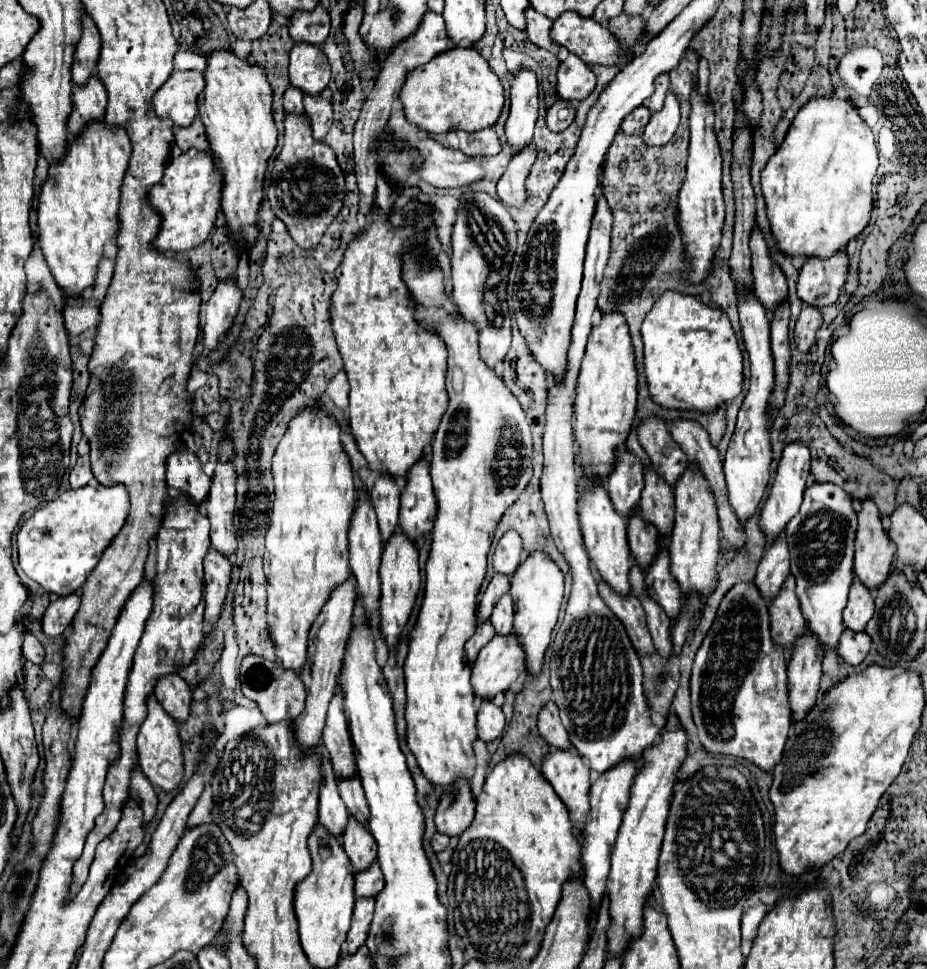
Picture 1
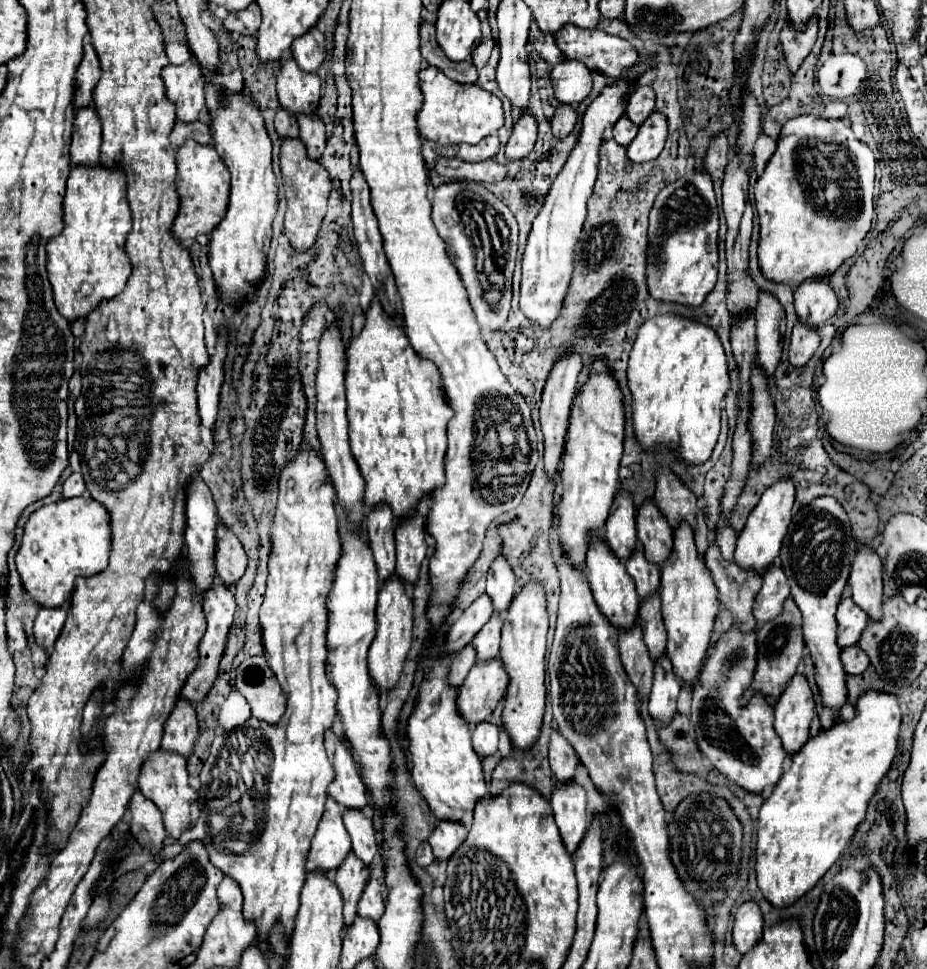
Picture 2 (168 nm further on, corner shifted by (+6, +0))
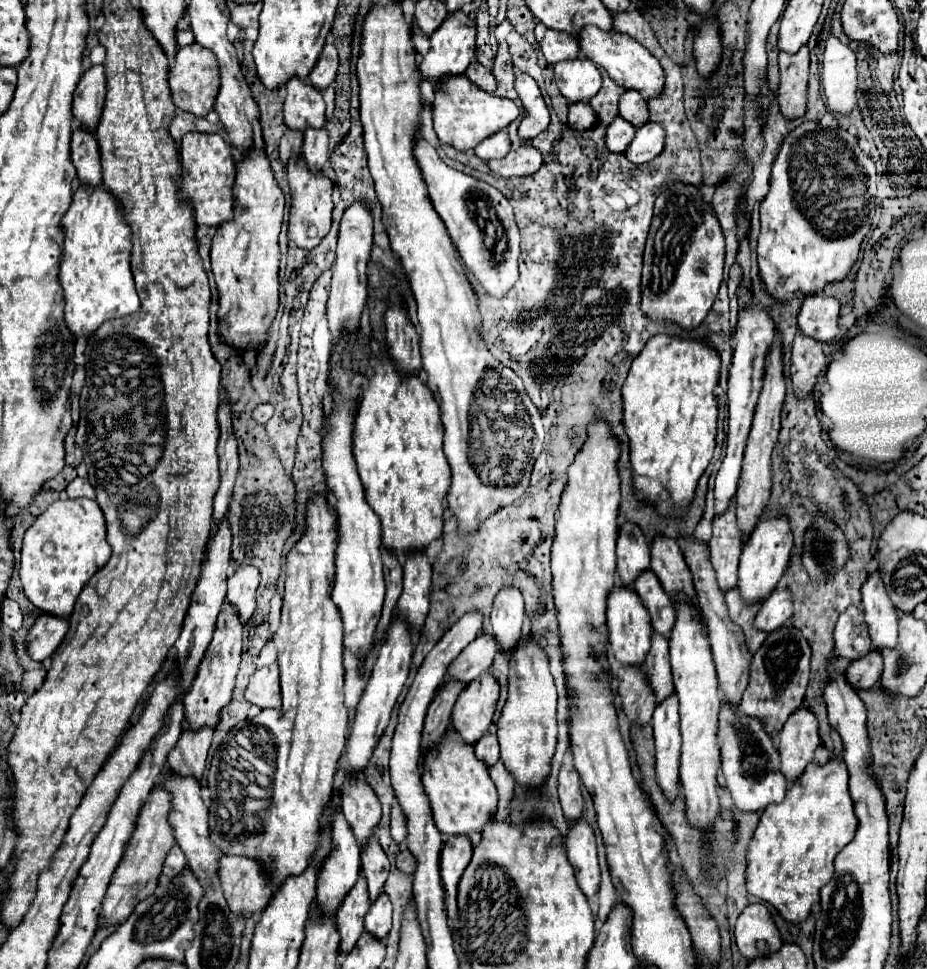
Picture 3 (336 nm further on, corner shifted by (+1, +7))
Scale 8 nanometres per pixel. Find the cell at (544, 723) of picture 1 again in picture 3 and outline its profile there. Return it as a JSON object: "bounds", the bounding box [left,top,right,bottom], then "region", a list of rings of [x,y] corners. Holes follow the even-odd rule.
{"bounds":[559,766,583,824],"region":[[[565,766],[561,768],[561,772],[559,772],[559,800],[561,800],[563,814],[569,820],[569,824],[583,816],[583,798],[581,798],[579,782],[581,782],[581,778],[577,772],[569,772]]]}

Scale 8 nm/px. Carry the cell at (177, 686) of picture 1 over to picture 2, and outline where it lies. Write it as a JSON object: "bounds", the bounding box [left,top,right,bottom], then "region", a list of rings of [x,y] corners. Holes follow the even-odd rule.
{"bounds":[162,697,198,755],"region":[[[178,697],[164,725],[162,749],[176,751],[180,755],[190,755],[196,739],[198,739],[196,711],[188,701],[184,701],[184,697]]]}

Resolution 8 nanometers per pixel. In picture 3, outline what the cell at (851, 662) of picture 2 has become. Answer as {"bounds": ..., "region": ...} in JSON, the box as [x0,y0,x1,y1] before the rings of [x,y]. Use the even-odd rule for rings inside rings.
{"bounds":[847,650,883,690],"region":[[[871,650],[865,658],[859,658],[847,668],[847,682],[853,690],[869,690],[873,688],[883,670],[883,658],[877,650]]]}

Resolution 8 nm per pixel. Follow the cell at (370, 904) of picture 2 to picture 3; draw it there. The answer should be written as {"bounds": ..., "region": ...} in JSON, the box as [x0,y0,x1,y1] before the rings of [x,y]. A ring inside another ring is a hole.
{"bounds":[365,894,391,940],"region":[[[381,894],[365,916],[365,932],[377,940],[383,940],[391,930],[391,902],[387,894]]]}

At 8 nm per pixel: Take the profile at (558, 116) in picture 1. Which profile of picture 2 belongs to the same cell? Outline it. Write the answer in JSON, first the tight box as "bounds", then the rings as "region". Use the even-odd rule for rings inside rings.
{"bounds":[550,105,576,137],"region":[[[558,105],[554,117],[550,119],[550,127],[552,127],[552,133],[554,137],[566,137],[570,135],[570,131],[574,129],[576,125],[576,111],[572,105]]]}

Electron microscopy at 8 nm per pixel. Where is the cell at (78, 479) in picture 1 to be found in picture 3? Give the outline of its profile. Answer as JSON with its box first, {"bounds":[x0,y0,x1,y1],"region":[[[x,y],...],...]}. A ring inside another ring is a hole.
{"bounds":[67,478,95,498],"region":[[[75,478],[69,486],[67,486],[67,494],[69,498],[95,498],[95,490],[89,484],[89,480],[85,478]]]}

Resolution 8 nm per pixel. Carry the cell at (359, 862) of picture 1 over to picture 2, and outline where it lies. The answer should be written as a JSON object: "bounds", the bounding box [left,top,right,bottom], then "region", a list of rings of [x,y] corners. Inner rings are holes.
{"bounds":[334,851,370,925],"region":[[[350,851],[346,855],[346,861],[342,861],[342,865],[336,869],[334,881],[340,887],[342,897],[344,897],[346,925],[350,925],[356,915],[356,903],[362,895],[362,889],[364,889],[368,877],[370,877],[370,869],[366,869],[366,865],[362,865],[362,861],[358,861],[358,857],[354,857],[354,851]]]}

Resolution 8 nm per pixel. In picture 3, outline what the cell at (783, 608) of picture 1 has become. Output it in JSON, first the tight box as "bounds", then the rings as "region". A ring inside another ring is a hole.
{"bounds":[739,624,811,736],"region":[[[791,624],[769,634],[763,646],[753,656],[749,666],[749,686],[743,694],[739,710],[747,716],[759,718],[769,736],[779,734],[787,718],[803,706],[805,688],[809,684],[809,656],[811,650],[807,640]]]}

